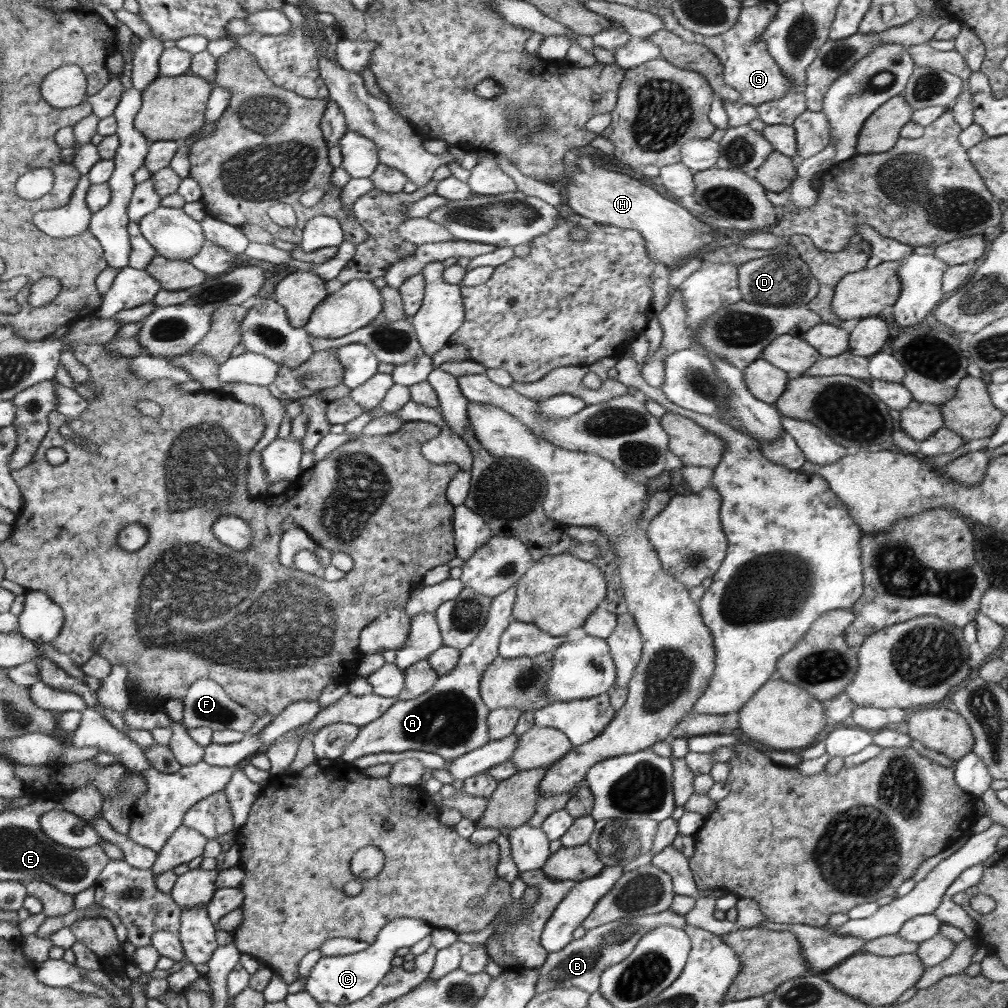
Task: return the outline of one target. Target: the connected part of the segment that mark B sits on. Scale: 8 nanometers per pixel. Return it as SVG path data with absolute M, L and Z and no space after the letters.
M668 909L660 914L635 916L631 919L615 920L587 930L580 939L572 939L562 950L548 953L544 964L538 967L536 993L562 987L578 987L592 994L599 990L600 976L604 970L622 962L636 946L640 937L654 930L658 925L672 925L684 928L686 918Z

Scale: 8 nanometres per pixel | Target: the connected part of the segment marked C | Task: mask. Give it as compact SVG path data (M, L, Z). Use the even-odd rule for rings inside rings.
M400 917L391 920L382 927L376 940L366 950L347 955L330 953L320 958L306 977L305 991L318 1002L331 1002L338 1007L362 1000L393 967L391 962L396 956L396 950L414 946L432 931L433 926L422 919Z

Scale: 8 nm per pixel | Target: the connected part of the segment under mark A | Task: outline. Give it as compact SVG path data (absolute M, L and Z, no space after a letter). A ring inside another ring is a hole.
M516 585L510 587L502 594L498 594L490 601L490 611L486 617L486 623L482 625L480 632L474 637L470 646L460 651L460 658L454 670L438 677L434 686L424 694L410 700L398 700L380 718L361 726L358 735L350 742L344 753L336 761L338 763L352 763L360 756L379 753L400 753L408 750L432 752L439 755L445 762L459 758L472 750L477 750L490 742L488 724L486 724L489 710L480 696L480 679L486 667L499 655L499 642L506 627L514 620L513 604L516 598Z

